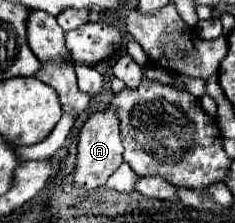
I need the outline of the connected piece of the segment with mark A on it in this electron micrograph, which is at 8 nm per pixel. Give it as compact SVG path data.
M107 106L101 112L95 112L85 126L81 128L79 134L79 154L77 154L77 168L75 168L75 182L85 188L95 188L103 186L107 178L121 166L123 162L123 144L121 144L121 134L119 134L119 116L117 108Z

